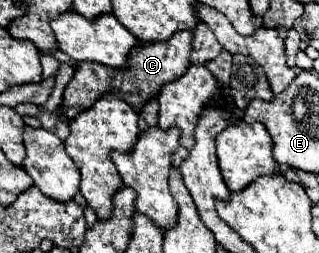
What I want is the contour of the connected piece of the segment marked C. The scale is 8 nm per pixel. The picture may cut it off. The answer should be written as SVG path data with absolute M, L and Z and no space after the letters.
M177 32L165 42L147 42L141 44L131 56L129 56L129 66L125 70L115 70L103 64L93 64L93 62L81 62L65 86L63 92L63 102L61 102L61 112L59 118L65 122L71 122L75 114L81 114L83 110L91 108L101 96L111 94L115 98L121 98L127 102L135 112L141 112L141 104L147 104L153 96L161 92L161 86L173 82L175 78L181 78L187 68L189 68L189 56L191 56L191 42L193 42L193 32Z

